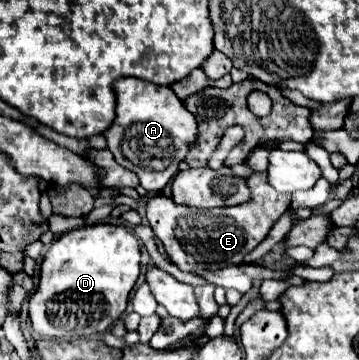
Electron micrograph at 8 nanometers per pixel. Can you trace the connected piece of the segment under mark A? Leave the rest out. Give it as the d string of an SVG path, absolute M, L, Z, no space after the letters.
M120 78L112 84L112 90L116 94L116 118L104 132L108 150L120 166L138 176L144 190L160 192L172 178L172 166L178 166L196 142L196 118L184 110L184 104L168 86Z

